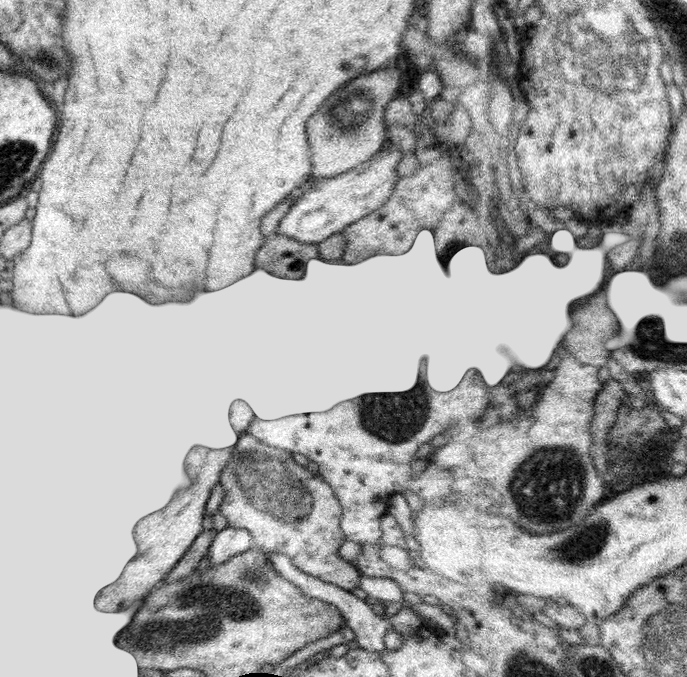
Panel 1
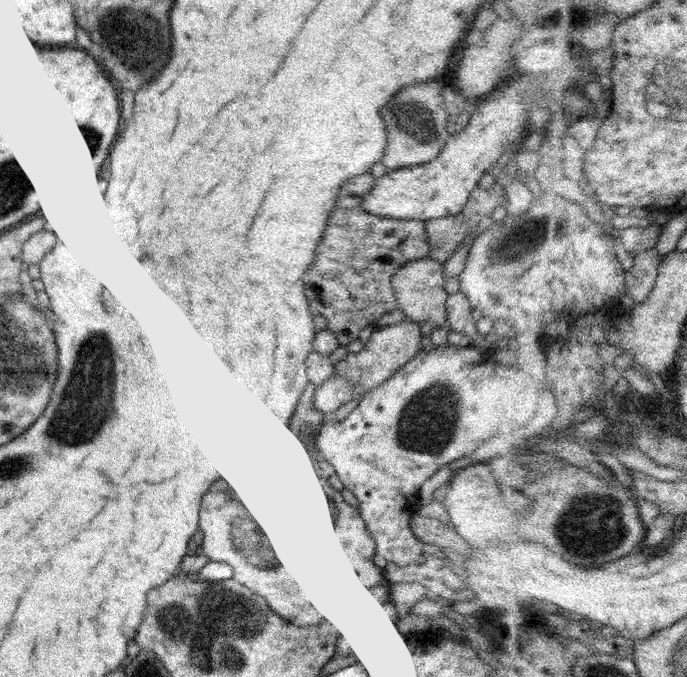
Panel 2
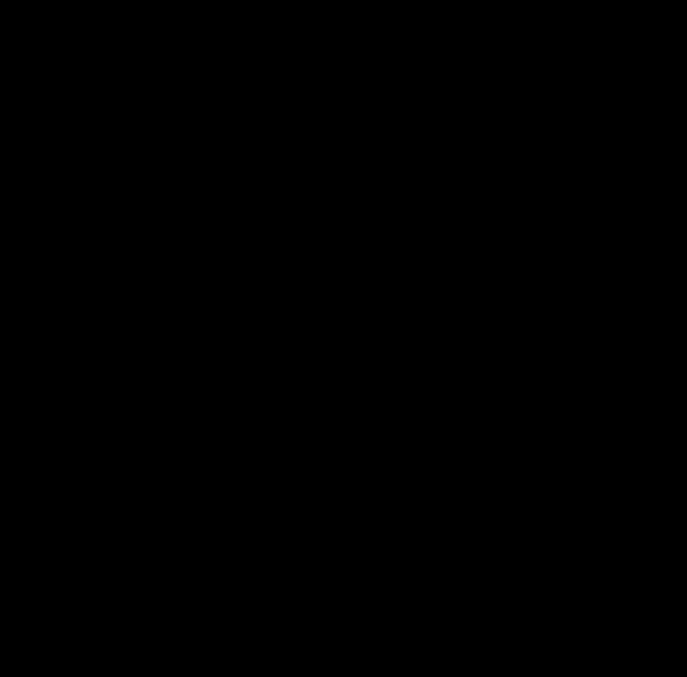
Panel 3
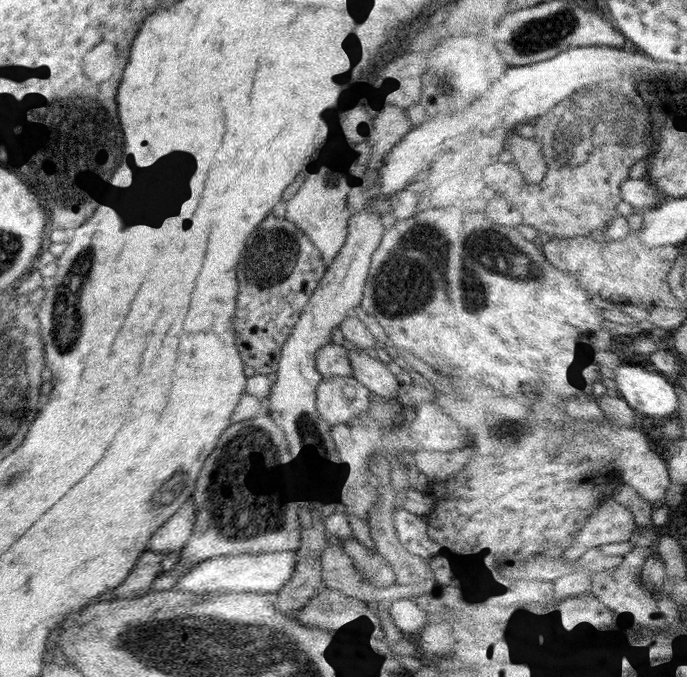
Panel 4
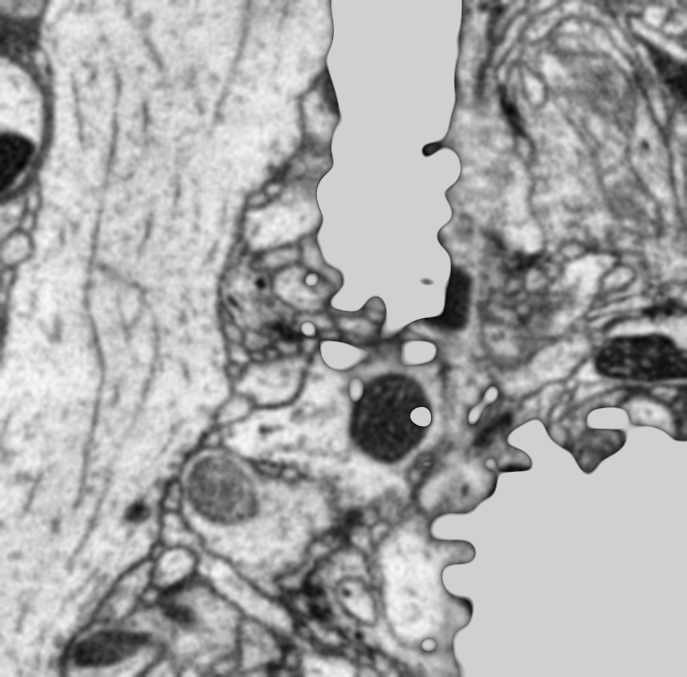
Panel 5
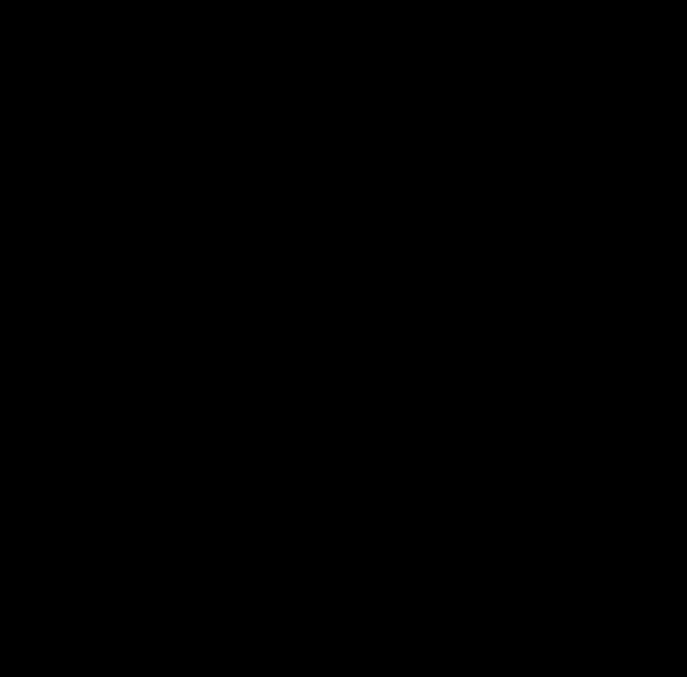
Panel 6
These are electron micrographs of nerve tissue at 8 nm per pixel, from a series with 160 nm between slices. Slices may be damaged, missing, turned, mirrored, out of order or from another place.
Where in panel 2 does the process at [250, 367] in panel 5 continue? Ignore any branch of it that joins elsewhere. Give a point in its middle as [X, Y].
[388, 350]

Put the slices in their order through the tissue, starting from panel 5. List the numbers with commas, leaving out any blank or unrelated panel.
5, 1, 2, 4

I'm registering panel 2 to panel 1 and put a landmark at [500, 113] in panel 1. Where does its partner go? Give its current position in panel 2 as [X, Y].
[575, 129]

